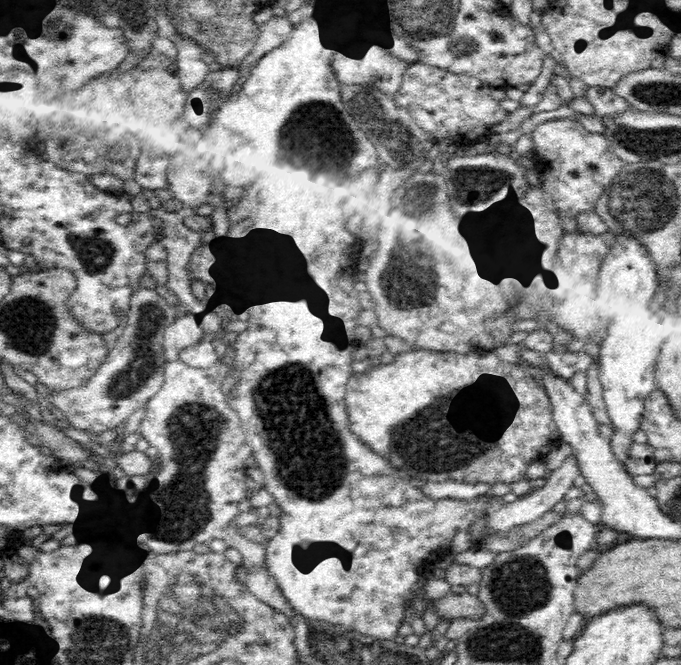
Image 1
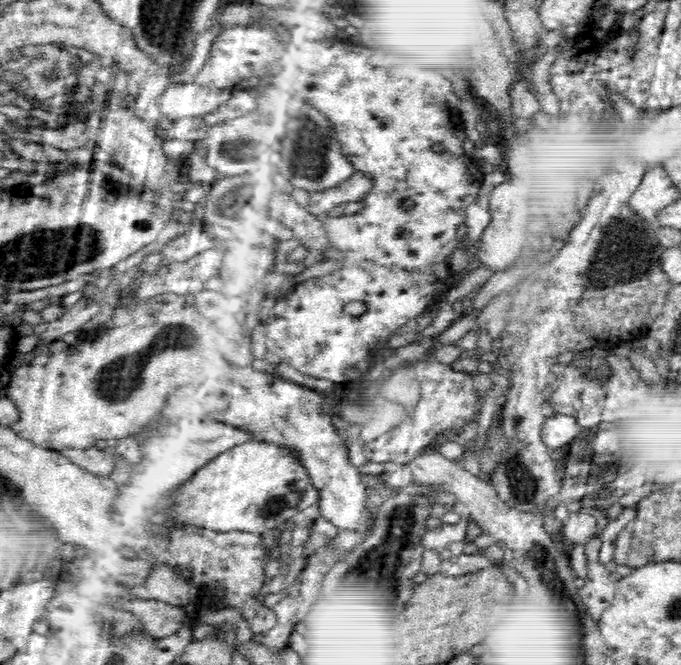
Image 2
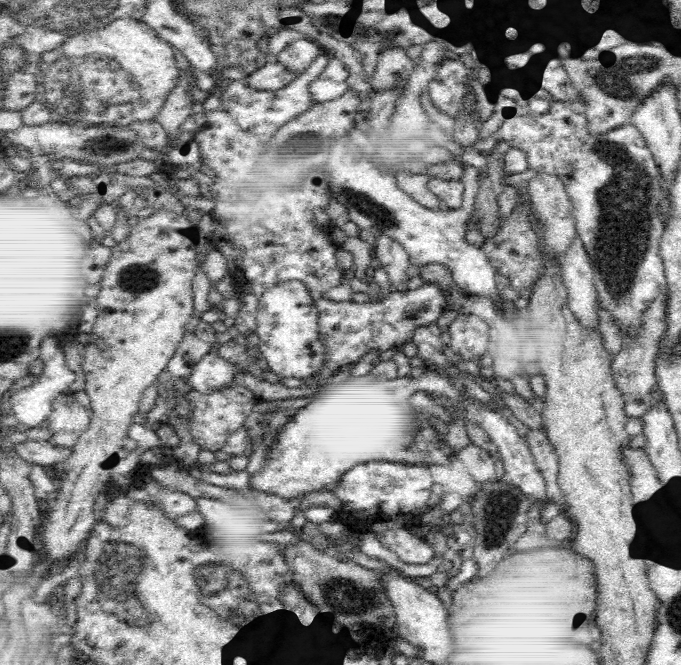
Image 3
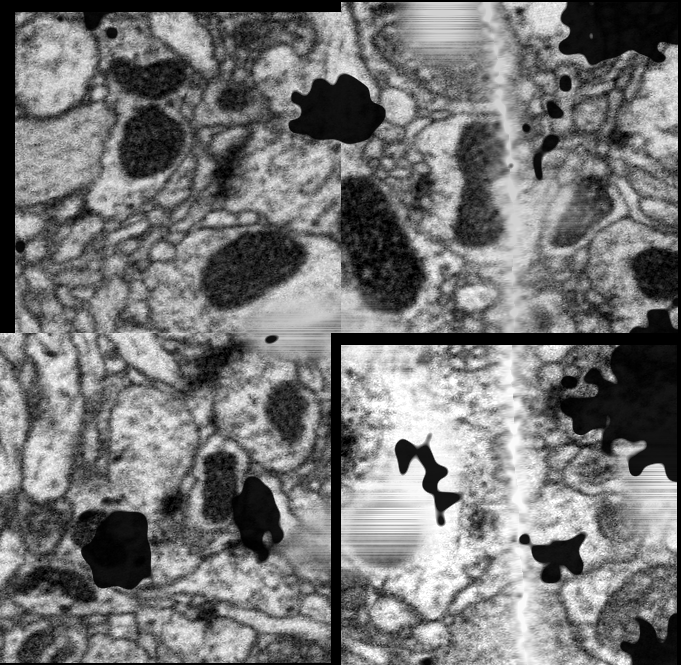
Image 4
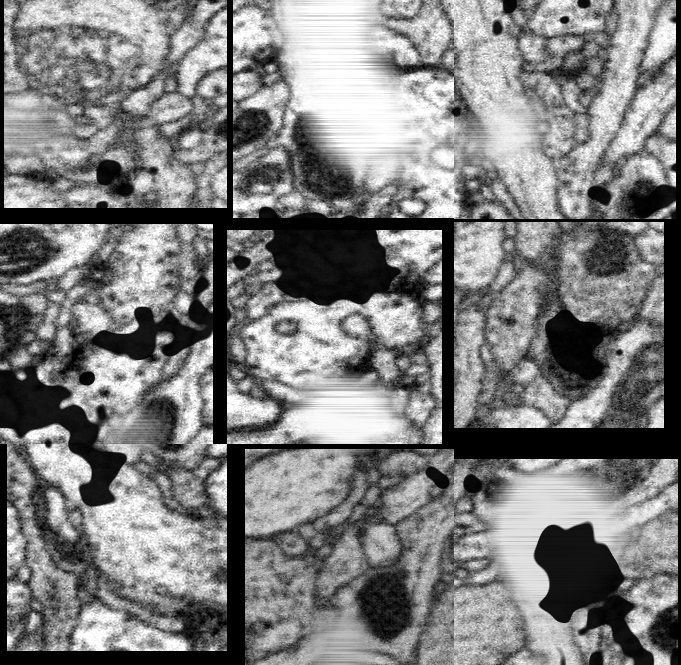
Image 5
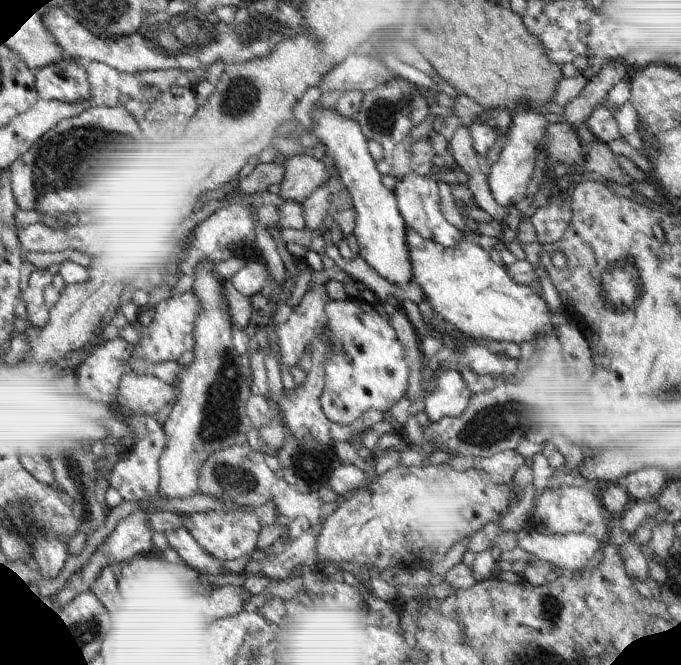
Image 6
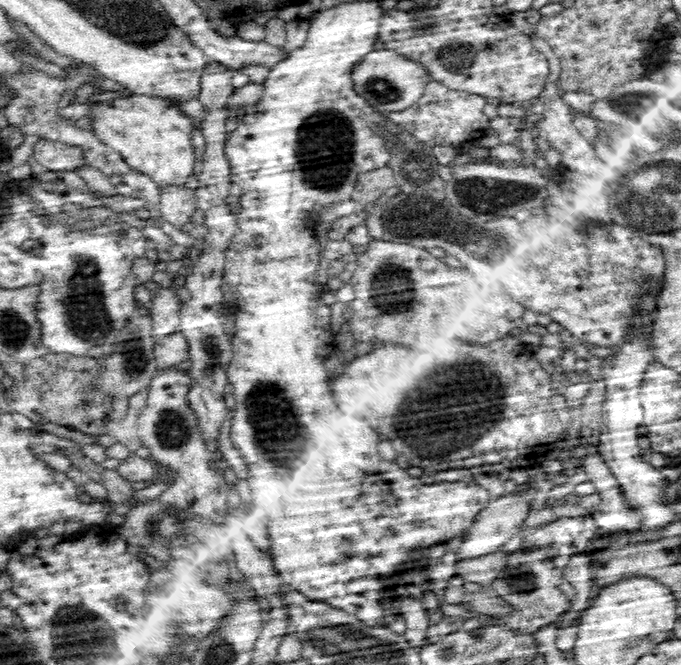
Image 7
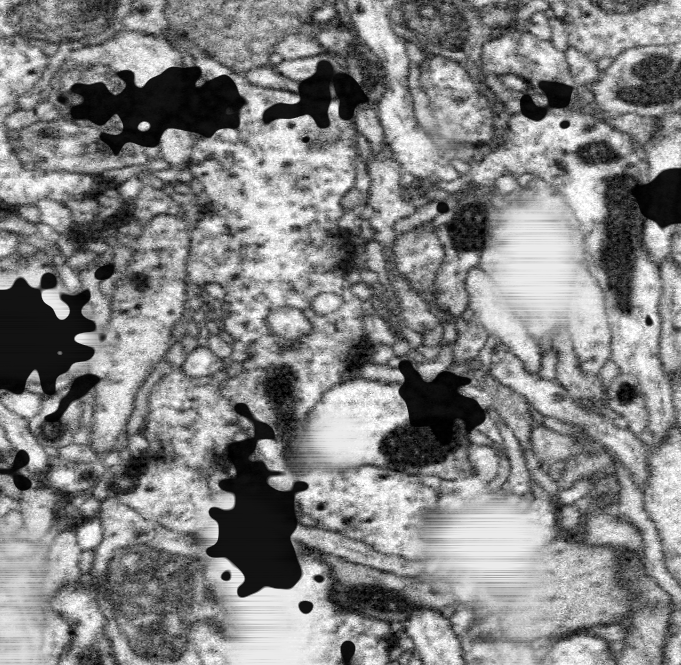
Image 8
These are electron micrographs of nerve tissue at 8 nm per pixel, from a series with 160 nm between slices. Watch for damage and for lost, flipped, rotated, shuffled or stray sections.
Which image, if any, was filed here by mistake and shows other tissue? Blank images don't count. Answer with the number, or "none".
none

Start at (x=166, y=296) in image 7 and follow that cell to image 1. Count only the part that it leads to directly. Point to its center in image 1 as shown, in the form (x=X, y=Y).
(x=187, y=332)

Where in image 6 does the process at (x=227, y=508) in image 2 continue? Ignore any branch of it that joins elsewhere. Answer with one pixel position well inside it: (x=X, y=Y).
(x=466, y=287)

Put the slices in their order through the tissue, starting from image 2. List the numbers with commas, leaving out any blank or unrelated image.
2, 5, 6, 3, 8, 4, 1, 7

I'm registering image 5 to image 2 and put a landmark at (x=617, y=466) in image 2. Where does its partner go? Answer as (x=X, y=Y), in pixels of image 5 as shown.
(x=610, y=488)

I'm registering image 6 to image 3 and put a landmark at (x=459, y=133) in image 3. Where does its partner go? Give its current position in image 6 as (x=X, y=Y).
(x=109, y=345)

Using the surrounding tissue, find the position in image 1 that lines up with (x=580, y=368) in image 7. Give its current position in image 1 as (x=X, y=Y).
(x=584, y=378)

